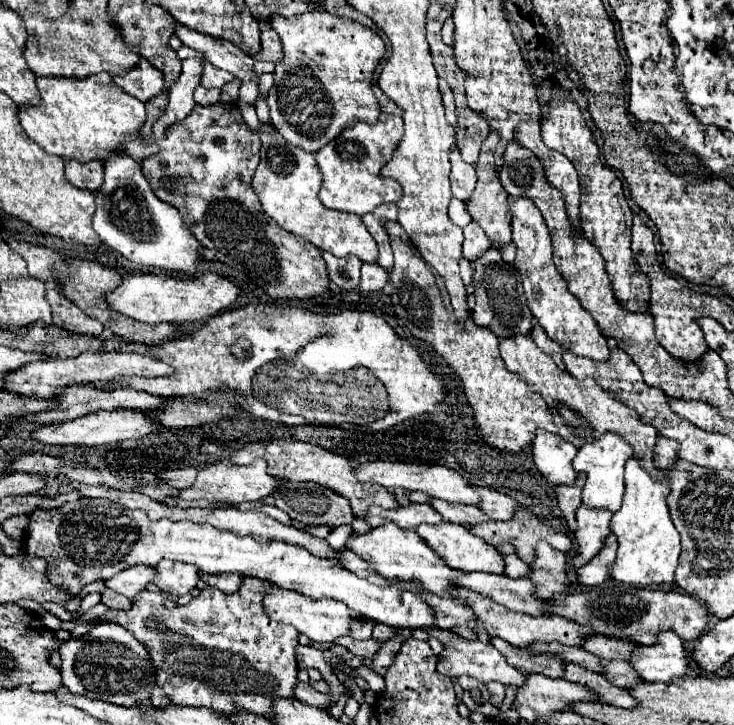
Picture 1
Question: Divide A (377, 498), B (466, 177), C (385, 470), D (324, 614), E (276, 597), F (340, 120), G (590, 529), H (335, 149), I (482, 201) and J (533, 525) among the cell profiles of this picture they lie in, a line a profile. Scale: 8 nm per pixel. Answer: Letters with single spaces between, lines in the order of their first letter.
A
B
C
D E
F
G
H
I
J

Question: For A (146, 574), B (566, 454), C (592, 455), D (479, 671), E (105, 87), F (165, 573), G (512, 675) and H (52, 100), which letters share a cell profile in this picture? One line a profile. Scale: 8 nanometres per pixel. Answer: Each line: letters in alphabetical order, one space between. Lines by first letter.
A
B
C
D G
E H
F

